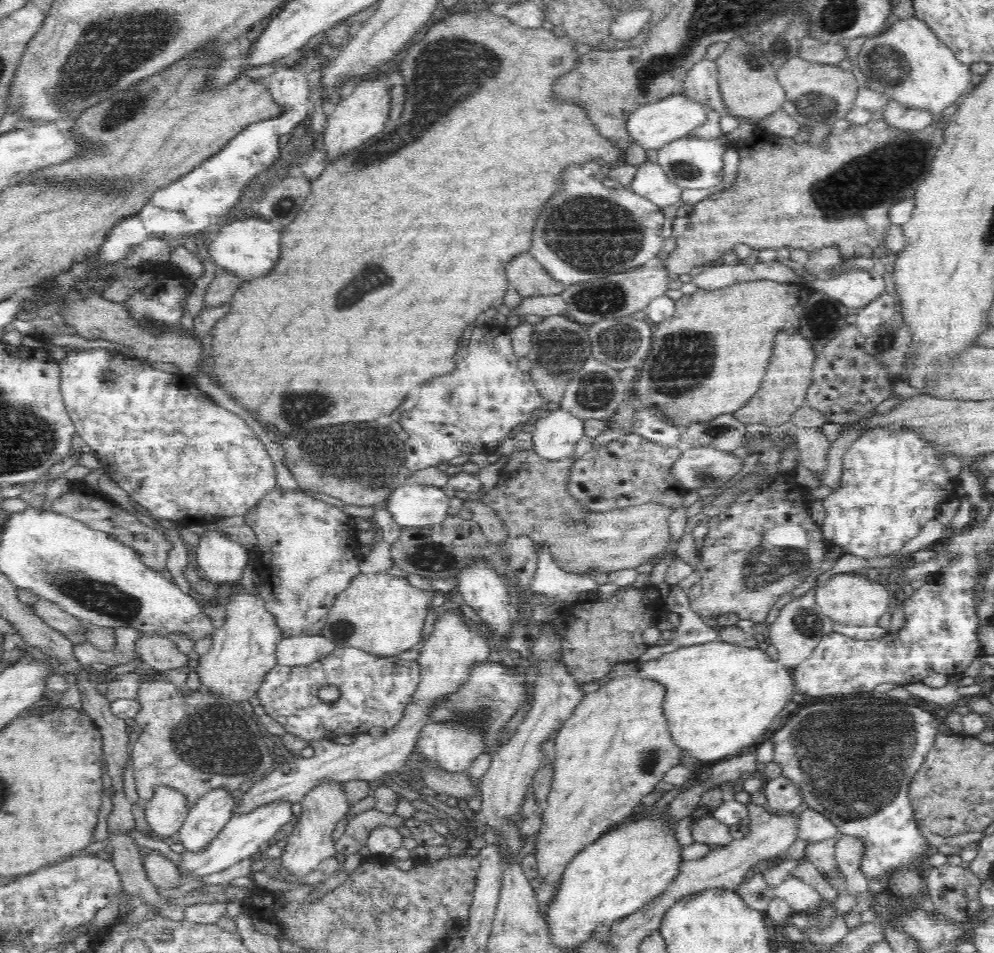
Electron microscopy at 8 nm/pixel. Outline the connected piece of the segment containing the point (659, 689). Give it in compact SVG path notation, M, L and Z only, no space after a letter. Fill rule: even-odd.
M638 672L621 677L611 675L602 681L598 690L585 694L582 702L558 730L555 738L554 780L541 816L543 826L534 836L536 867L543 880L534 894L542 917L556 889L560 887L566 865L574 856L601 838L611 826L632 815L634 808L641 804L640 800L652 792L670 768L679 764L682 750L670 736L662 712L664 694L666 687L642 677Z

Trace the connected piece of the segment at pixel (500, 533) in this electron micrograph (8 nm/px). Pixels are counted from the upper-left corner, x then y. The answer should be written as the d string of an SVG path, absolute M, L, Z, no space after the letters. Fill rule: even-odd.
M468 498L462 500L462 506L469 508L473 513L473 521L481 528L481 533L492 544L502 544L511 536L506 531L506 527L494 509L490 508L481 500L472 500Z

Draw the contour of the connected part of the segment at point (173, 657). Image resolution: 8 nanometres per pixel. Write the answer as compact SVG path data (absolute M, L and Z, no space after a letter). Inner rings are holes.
M142 634L134 637L135 651L141 656L145 666L157 671L180 668L188 662L184 654L168 637Z

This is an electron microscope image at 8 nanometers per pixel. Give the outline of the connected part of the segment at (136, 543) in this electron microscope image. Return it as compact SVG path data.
M79 480L71 482L71 490L54 499L51 511L58 512L80 522L87 524L92 530L104 531L115 539L133 548L141 556L142 562L155 571L162 571L167 563L168 552L172 550L172 543L166 539L164 533L148 527L136 519L134 514L122 509L120 505L106 496L100 489L88 487Z

